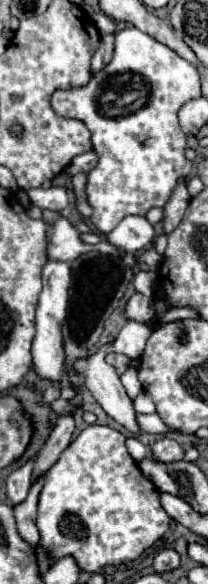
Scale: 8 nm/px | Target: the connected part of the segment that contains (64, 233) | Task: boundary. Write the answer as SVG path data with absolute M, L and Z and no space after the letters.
M60 217L54 223L54 233L48 243L48 257L56 261L74 261L78 255L84 255L86 251L97 250L103 254L121 257L121 253L108 242L100 242L96 245L88 245L80 239L78 229L66 219Z

